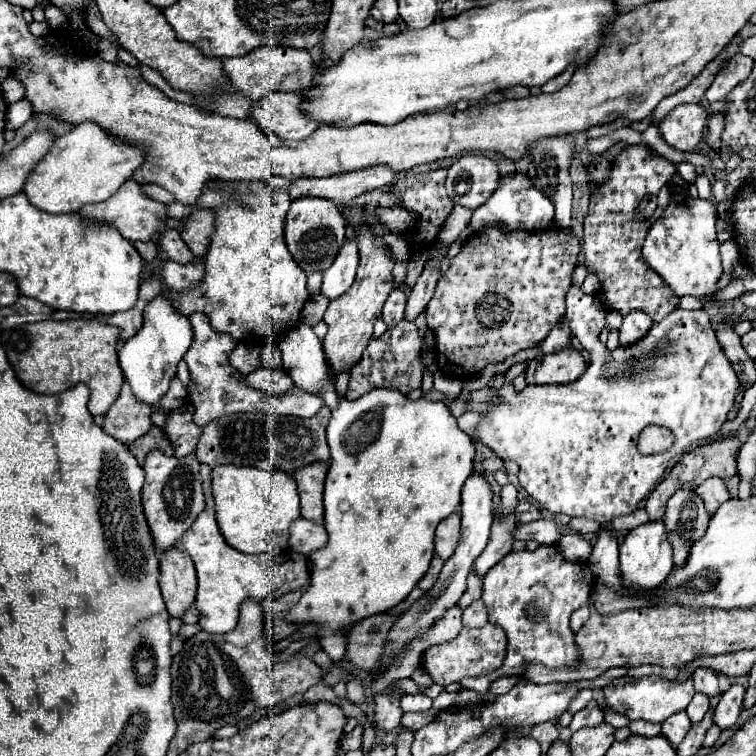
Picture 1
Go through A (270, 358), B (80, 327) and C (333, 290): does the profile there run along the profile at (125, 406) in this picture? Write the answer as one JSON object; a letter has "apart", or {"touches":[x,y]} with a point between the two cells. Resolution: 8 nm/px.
{"A":"apart","B":{"touches":[116,398]},"C":"apart"}

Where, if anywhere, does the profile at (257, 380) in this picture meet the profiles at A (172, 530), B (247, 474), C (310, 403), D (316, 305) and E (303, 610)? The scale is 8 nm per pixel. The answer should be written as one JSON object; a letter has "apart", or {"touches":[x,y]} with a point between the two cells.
{"A":"apart","B":"apart","C":{"touches":[263,389]},"D":"apart","E":{"touches":[289,375]}}

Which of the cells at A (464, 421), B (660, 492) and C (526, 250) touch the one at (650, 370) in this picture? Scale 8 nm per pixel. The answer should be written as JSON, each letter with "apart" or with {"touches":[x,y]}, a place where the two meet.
{"A":{"touches":[476,427]},"B":{"touches":[695,447]},"C":{"touches":[565,300]}}

